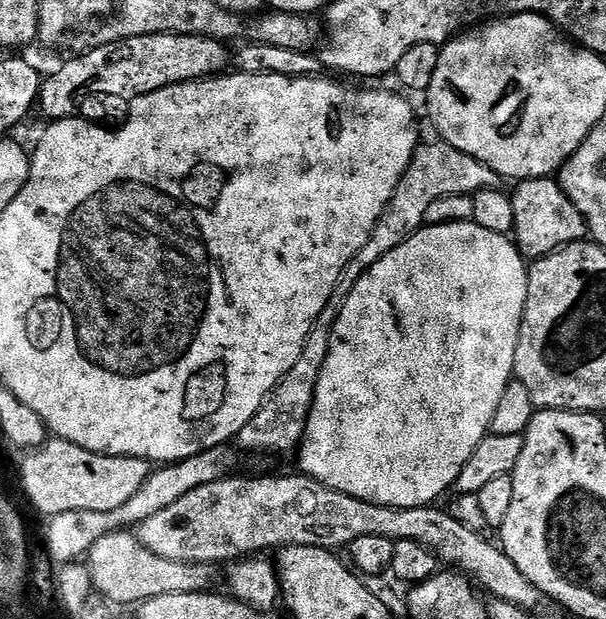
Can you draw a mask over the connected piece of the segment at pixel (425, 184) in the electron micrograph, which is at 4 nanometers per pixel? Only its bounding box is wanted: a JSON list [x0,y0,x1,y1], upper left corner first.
[236,139,504,453]

